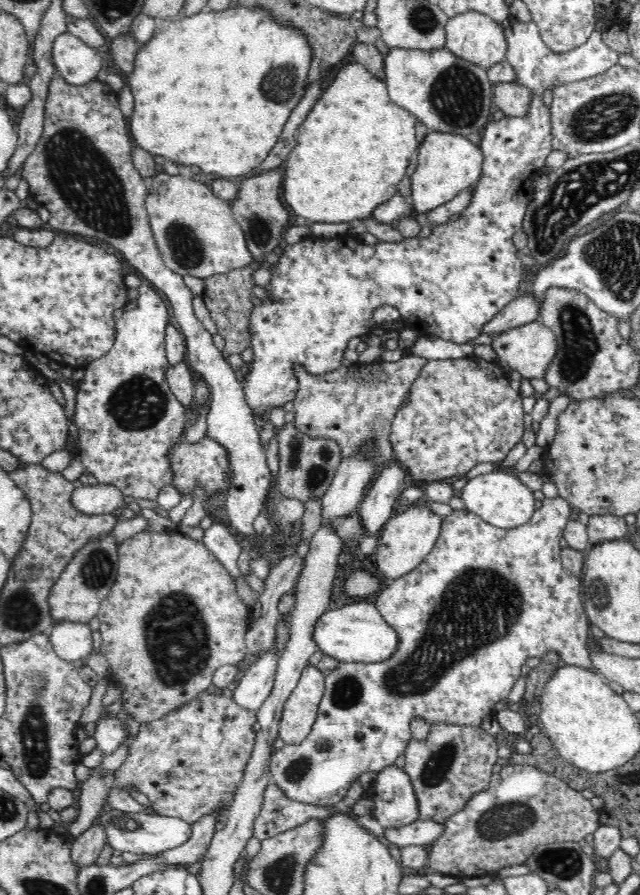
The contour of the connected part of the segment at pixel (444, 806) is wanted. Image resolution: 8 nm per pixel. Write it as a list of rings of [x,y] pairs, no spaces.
[[[444,723],[432,724],[428,736],[424,740],[414,738],[408,741],[404,750],[405,773],[412,782],[412,790],[416,793],[417,820],[444,823],[449,815],[456,814],[476,791],[482,790],[497,767],[498,741],[482,730],[481,726],[460,726]]]

